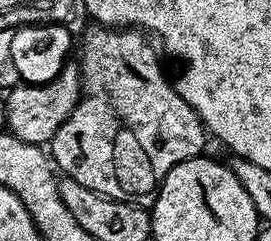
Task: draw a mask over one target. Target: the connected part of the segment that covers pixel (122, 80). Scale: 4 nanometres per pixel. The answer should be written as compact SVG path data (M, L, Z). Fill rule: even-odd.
M100 24L92 28L84 31L85 39L79 42L83 93L71 116L67 116L59 132L55 132L51 157L56 169L64 177L83 184L83 188L120 202L145 200L141 198L148 199L156 195L157 187L167 172L175 168L175 164L198 157L204 151L201 149L205 146L207 131L191 104L179 96L176 85L170 79L169 82L165 79L165 70L157 59L158 47L153 47L142 31L136 28L110 28Z

